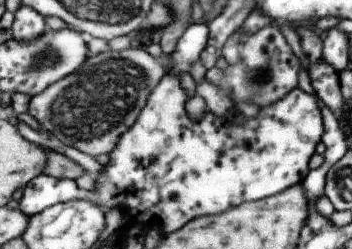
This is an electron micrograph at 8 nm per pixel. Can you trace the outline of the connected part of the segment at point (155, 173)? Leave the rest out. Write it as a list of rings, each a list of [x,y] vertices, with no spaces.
[[[203,22],[194,23],[182,36],[176,54],[169,56],[174,64],[171,72],[165,75],[150,97],[137,124],[122,136],[121,144],[110,154],[110,162],[104,165],[102,174],[95,176],[94,190],[80,188],[76,179],[54,178],[44,173],[34,179],[34,186],[26,188],[26,196],[20,206],[22,210],[26,210],[26,216],[32,218],[57,204],[88,200],[100,204],[106,212],[114,208],[124,208],[131,216],[129,226],[135,223],[144,227],[145,233],[157,225],[169,233],[179,231],[197,218],[222,214],[248,200],[262,200],[293,186],[302,185],[310,176],[310,160],[316,155],[316,148],[325,137],[325,114],[322,112],[321,98],[298,87],[280,102],[261,108],[258,116],[246,117],[243,124],[232,123],[232,119],[239,114],[235,106],[224,116],[215,116],[208,110],[201,119],[190,118],[186,112],[186,104],[190,98],[182,84],[182,72],[189,72],[189,68],[203,58],[210,35],[210,25]]]

